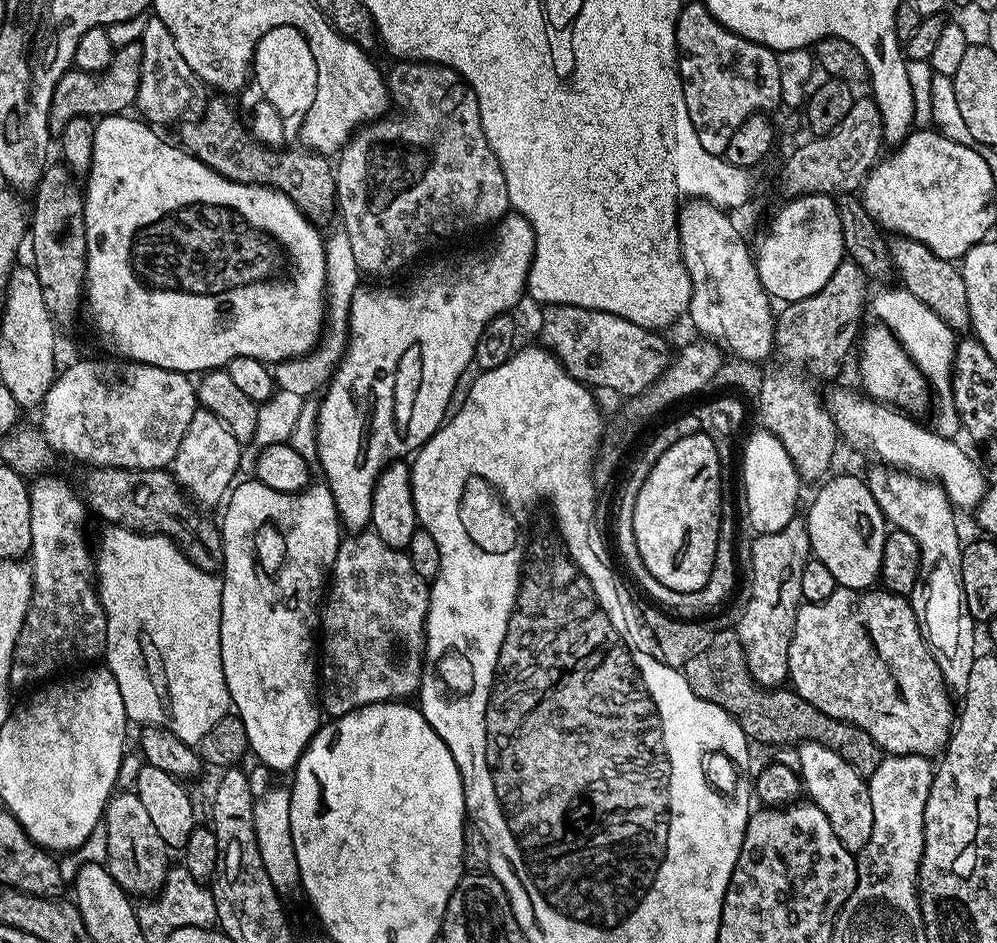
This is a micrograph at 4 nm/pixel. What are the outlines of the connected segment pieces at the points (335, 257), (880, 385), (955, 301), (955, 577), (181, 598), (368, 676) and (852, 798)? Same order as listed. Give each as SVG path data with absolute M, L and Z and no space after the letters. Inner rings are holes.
M336 226L332 233L327 233L324 242L324 253L326 254L326 278L328 279L328 287L326 289L326 323L323 333L312 351L305 356L296 356L293 360L282 360L279 364L272 368L272 378L277 389L289 391L291 393L300 394L305 397L302 410L294 426L293 434L289 439L289 443L294 446L294 450L301 454L302 458L310 464L317 463L319 456L317 454L317 414L320 409L320 400L312 395L319 393L321 389L331 380L333 373L340 364L340 359L344 357L344 350L348 347L348 315L350 314L350 302L354 298L357 288L362 284L362 273L358 262L354 262L354 253L350 251L350 238L346 238L346 230L342 226Z
M882 326L875 327L868 330L866 328L858 340L861 384L859 387L862 389L863 395L868 398L916 414L919 408L924 408L928 404L929 382L917 370L914 361L908 357L908 351L898 343L896 336Z
M893 235L887 241L887 246L895 275L900 275L899 283L902 287L914 294L918 302L926 302L926 306L930 306L930 310L934 310L934 314L938 314L938 318L942 318L942 322L946 322L946 326L950 326L953 333L967 333L971 329L972 318L966 300L963 271L953 261L938 258L926 246L922 246L922 242L905 236Z
M875 466L866 475L866 483L874 502L882 510L885 521L893 529L910 534L914 542L920 547L920 579L910 597L912 609L916 612L916 619L920 622L920 629L928 649L932 651L934 662L938 662L938 670L942 670L942 678L953 693L963 694L966 682L970 679L970 666L974 666L978 655L976 649L977 621L972 619L970 610L964 601L962 590L962 539L956 529L957 509L950 502L939 484L925 480L923 476L914 476L911 472L901 472L898 468Z
M119 526L105 527L100 536L100 549L94 552L94 580L100 593L100 605L108 619L108 646L106 649L106 666L114 674L114 682L118 682L118 690L122 690L122 702L126 706L129 721L136 726L151 726L170 730L182 742L193 746L199 745L201 738L214 727L222 717L229 715L232 699L226 686L226 678L222 674L222 646L220 645L220 623L222 622L222 586L223 579L216 572L200 569L186 556L173 540L157 534L131 532Z
M365 530L341 539L322 608L324 640L322 636L322 659L318 664L318 676L322 681L318 699L329 717L350 714L350 710L383 700L400 702L411 692L412 695L419 693L420 680L424 676L424 627L429 591L429 581L414 570L407 551L386 546L376 532Z
M803 741L799 745L800 764L798 775L802 781L803 791L808 792L807 799L826 814L830 826L834 826L834 834L838 834L838 842L846 846L854 854L866 846L870 840L870 830L874 830L874 810L870 806L870 794L865 777L850 766L834 750L822 746L818 742Z

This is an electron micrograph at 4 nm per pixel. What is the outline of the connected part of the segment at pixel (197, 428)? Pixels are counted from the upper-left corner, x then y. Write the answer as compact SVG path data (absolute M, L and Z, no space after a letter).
M197 407L186 437L175 454L170 468L177 482L201 507L217 506L227 497L240 470L242 446L212 411Z

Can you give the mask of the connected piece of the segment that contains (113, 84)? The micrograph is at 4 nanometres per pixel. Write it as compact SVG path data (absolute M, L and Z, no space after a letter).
M139 42L128 45L122 45L115 49L112 57L112 65L102 72L82 72L71 70L64 72L60 76L60 81L52 88L52 97L48 100L48 124L46 123L46 132L49 137L59 137L62 130L66 130L66 122L70 118L79 116L106 117L124 114L135 105L138 86L140 85L140 71L142 70L142 46Z

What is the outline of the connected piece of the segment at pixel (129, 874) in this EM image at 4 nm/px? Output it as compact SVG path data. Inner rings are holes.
M132 790L117 791L104 808L102 827L108 839L106 867L114 882L118 882L118 886L122 886L122 890L132 898L148 898L159 892L170 871L170 849L162 842L154 821L142 806L142 798L138 798Z

